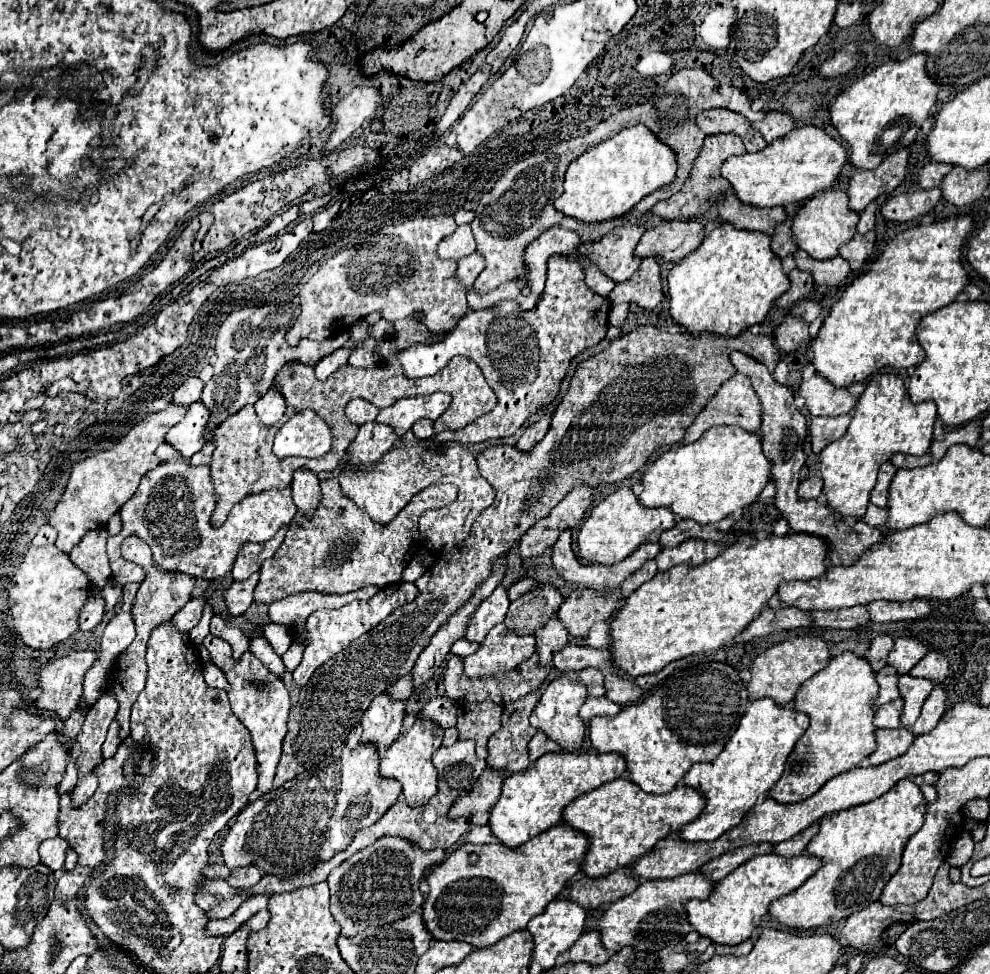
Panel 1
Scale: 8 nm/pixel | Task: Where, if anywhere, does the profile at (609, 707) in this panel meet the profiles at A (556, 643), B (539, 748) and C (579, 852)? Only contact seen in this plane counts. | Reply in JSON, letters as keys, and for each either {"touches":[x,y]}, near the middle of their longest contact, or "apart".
{"A":"apart","B":"apart","C":"apart"}

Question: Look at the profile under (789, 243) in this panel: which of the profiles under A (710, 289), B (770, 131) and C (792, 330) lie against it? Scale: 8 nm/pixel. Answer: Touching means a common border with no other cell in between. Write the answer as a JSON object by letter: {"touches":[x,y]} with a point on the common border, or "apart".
{"A":{"touches":[772,248]},"B":"apart","C":"apart"}

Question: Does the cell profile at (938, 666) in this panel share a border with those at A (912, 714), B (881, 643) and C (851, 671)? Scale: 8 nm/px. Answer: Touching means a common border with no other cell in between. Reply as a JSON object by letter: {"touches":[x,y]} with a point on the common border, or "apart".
{"A":{"touches":[924,677]},"B":"apart","C":"apart"}

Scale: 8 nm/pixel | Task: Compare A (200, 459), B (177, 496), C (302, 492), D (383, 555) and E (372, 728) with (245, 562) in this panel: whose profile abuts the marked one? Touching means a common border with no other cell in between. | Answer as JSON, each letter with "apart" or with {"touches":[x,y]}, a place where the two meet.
{"A":"apart","B":{"touches":[256,542]},"C":"apart","D":{"touches":[278,549]},"E":"apart"}

